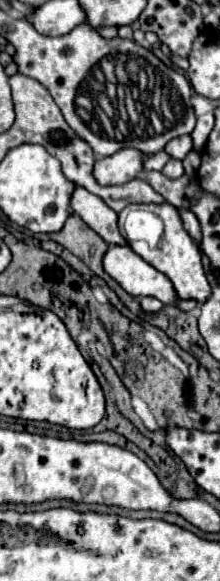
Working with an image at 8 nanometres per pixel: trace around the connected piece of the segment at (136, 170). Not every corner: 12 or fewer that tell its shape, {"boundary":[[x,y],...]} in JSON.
{"boundary":[[137,149],[95,161],[99,185],[123,185],[143,171]]}

